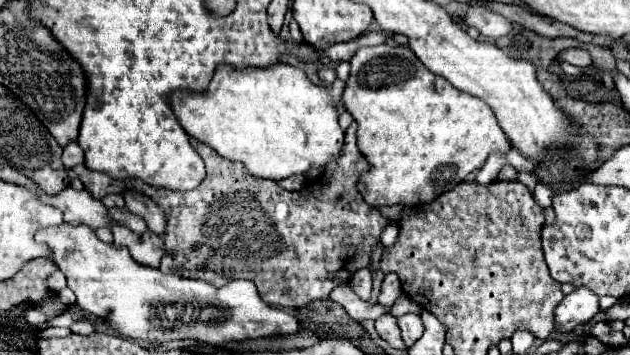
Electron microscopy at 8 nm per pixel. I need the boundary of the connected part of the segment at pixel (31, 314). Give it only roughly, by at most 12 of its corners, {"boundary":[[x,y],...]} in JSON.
{"boundary":[[37,308],[25,312],[25,320],[39,328],[47,322]]}

